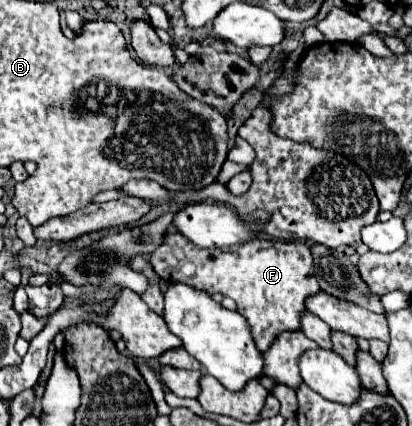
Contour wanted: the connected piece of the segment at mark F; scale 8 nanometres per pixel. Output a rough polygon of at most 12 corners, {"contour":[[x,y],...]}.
{"contour":[[166,234],[154,272],[238,304],[264,352],[320,292],[304,242],[198,248]]}

